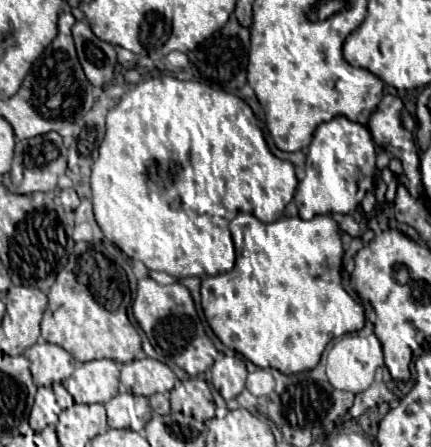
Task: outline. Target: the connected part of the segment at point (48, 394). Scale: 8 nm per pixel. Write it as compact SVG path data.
M53 384L52 386L37 386L37 393L30 413L36 414L36 411L62 412L53 392Z

